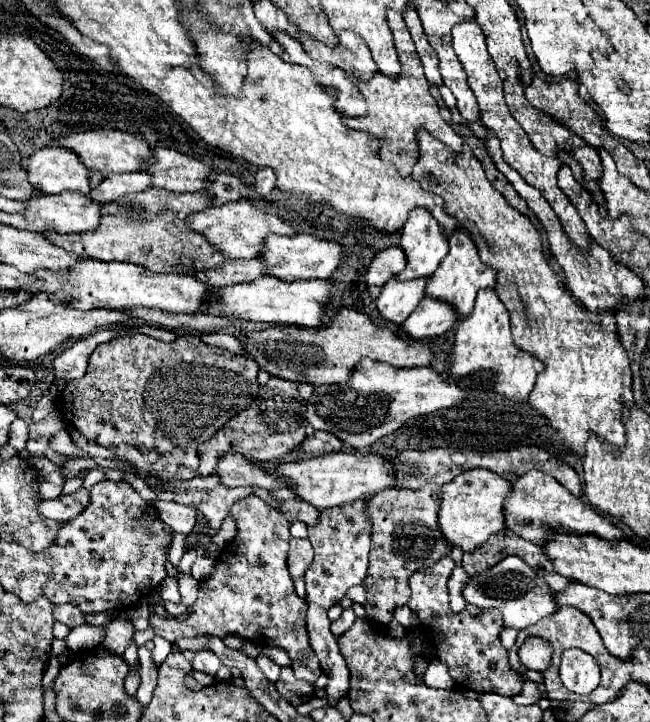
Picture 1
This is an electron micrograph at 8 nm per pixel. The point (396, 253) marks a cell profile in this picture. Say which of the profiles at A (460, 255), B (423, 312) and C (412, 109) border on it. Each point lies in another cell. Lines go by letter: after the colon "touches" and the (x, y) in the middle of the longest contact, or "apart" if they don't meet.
A: apart
B: apart
C: apart

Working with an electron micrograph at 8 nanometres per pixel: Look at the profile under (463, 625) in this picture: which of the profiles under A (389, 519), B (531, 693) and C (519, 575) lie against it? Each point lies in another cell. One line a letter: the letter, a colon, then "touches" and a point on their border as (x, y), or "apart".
A: touches (421, 569)
B: touches (521, 689)
C: touches (499, 613)

